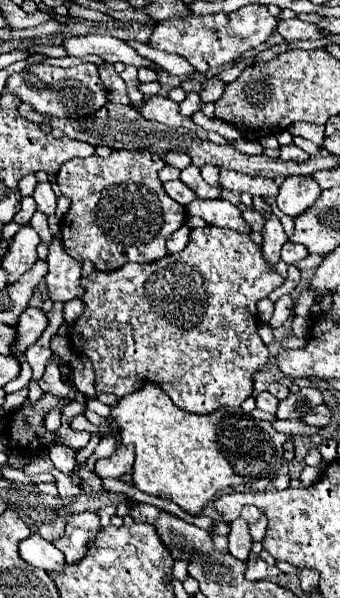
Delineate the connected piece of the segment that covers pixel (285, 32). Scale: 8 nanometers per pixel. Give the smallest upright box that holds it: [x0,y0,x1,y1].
[276,17,320,41]

